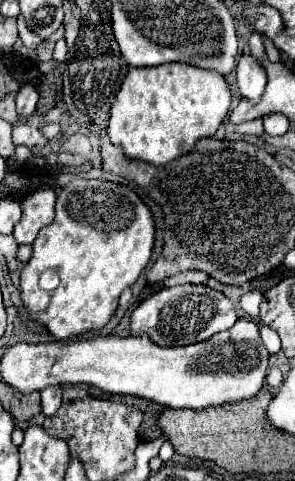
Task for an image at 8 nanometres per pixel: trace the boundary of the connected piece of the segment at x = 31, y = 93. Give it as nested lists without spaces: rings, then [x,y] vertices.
[[[23,85],[19,91],[17,91],[17,113],[19,113],[19,119],[27,119],[35,113],[35,107],[37,107],[37,91],[31,87],[31,85]]]

